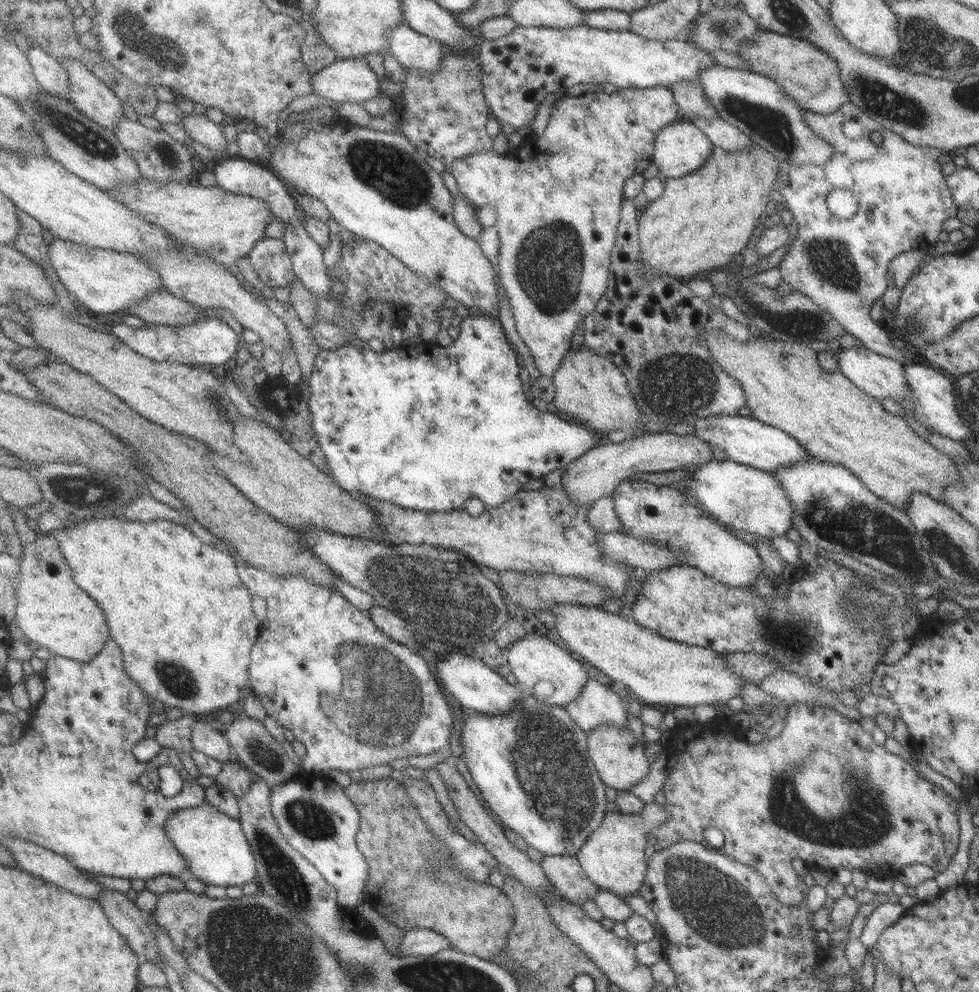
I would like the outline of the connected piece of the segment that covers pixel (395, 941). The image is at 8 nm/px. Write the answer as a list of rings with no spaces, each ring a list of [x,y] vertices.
[[[367,902],[364,906],[360,904],[355,911],[358,917],[373,925],[375,935],[383,940],[385,949],[390,954],[399,956],[399,946],[407,930],[390,923]]]

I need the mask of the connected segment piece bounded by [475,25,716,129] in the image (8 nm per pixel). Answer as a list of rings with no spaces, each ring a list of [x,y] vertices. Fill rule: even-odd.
[[[578,25],[572,28],[516,27],[509,35],[494,40],[480,40],[476,50],[481,60],[482,92],[486,97],[492,116],[501,124],[510,124],[515,129],[534,119],[538,105],[548,94],[577,84],[610,83],[618,90],[622,88],[654,88],[664,86],[671,89],[676,82],[690,81],[699,84],[698,73],[716,61],[707,51],[688,44],[681,39],[648,40],[628,29],[602,30]]]

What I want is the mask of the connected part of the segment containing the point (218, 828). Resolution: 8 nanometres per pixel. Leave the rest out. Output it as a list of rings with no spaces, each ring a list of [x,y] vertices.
[[[206,802],[203,806],[196,808],[186,808],[176,812],[167,822],[168,837],[176,843],[178,850],[186,857],[193,874],[204,883],[216,886],[243,886],[247,882],[259,880],[259,868],[257,865],[257,856],[240,819],[234,819],[232,816],[222,812],[214,805]]]

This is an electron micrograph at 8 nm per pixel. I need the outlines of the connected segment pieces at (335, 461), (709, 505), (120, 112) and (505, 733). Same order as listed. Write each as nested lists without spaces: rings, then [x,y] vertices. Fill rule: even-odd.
[[[472,313],[471,316],[463,319],[461,322],[461,326],[457,329],[457,337],[455,341],[448,347],[436,346],[436,344],[426,344],[426,340],[424,340],[424,344],[416,343],[407,344],[404,343],[401,346],[397,347],[394,350],[386,349],[383,352],[374,352],[371,350],[368,345],[368,341],[354,339],[351,343],[346,343],[344,346],[339,347],[338,349],[324,350],[320,351],[320,353],[316,356],[316,362],[314,364],[314,370],[312,370],[311,378],[310,378],[310,397],[309,397],[309,409],[310,412],[313,413],[313,424],[312,428],[314,428],[314,432],[316,432],[316,438],[319,439],[319,444],[321,448],[324,450],[326,460],[329,462],[329,469],[331,470],[330,474],[335,481],[343,489],[349,491],[352,494],[359,495],[363,498],[372,498],[383,501],[388,501],[394,504],[397,504],[399,507],[419,510],[419,511],[428,511],[431,512],[452,512],[453,510],[464,509],[464,504],[466,504],[466,500],[468,498],[476,497],[479,498],[483,504],[488,506],[500,506],[505,502],[513,499],[513,496],[519,491],[525,488],[526,484],[528,484],[528,480],[530,478],[541,479],[543,480],[548,472],[554,472],[554,470],[562,470],[567,464],[570,464],[573,460],[580,458],[583,454],[586,454],[591,448],[598,446],[598,443],[602,444],[603,442],[599,442],[598,436],[596,436],[595,432],[592,429],[588,429],[586,426],[581,425],[580,423],[572,420],[570,418],[565,417],[561,413],[550,414],[550,412],[542,412],[538,409],[538,407],[534,407],[532,402],[529,399],[528,391],[522,384],[522,380],[520,379],[519,364],[516,350],[510,344],[510,341],[505,336],[504,328],[502,327],[501,322],[498,319],[492,317],[482,316],[480,314]]]
[[[713,458],[689,474],[684,493],[703,504],[717,522],[729,524],[734,530],[746,534],[771,539],[774,536],[784,536],[789,528],[793,528],[793,510],[775,476],[747,464]]]
[[[64,59],[61,62],[70,75],[72,85],[72,100],[78,109],[82,109],[92,120],[106,125],[108,128],[115,130],[119,120],[125,117],[124,100],[97,75],[90,70],[82,61],[76,59]]]
[[[525,692],[511,711],[499,715],[466,711],[463,717],[462,756],[482,798],[503,828],[512,829],[542,855],[576,855],[604,821],[609,803],[606,800],[607,786],[589,757],[586,732],[571,719],[564,706],[549,705],[545,700]]]

